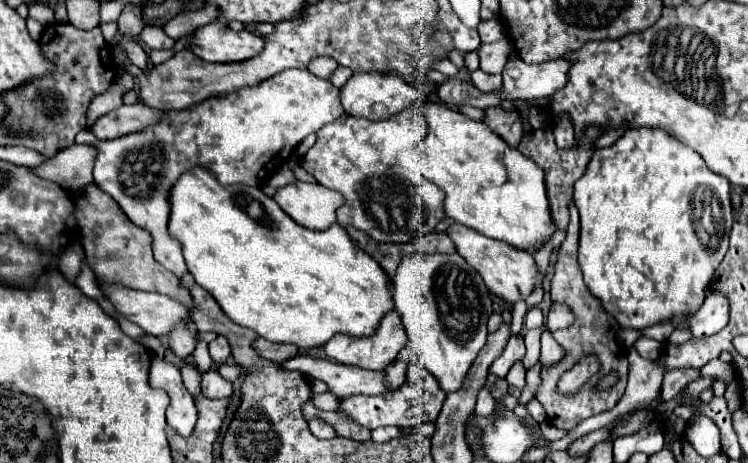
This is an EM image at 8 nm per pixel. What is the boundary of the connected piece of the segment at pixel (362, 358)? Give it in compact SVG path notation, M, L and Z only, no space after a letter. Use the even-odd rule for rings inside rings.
M388 313L382 323L380 329L372 335L372 337L364 337L364 339L354 339L354 337L332 337L332 341L324 347L328 359L342 363L342 365L354 365L354 367L362 367L362 369L370 369L370 371L384 371L400 353L400 349L406 345L406 333L404 327L400 325L400 317L398 313Z

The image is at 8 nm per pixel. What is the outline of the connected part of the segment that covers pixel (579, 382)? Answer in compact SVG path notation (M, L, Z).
M586 357L584 361L580 361L578 365L574 365L570 371L566 371L566 373L560 377L560 381L558 381L560 393L574 393L574 391L580 389L596 371L598 371L598 361L596 361L596 357Z

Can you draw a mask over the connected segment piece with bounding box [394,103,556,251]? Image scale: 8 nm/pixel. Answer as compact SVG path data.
M428 103L422 113L428 121L428 137L416 149L396 151L398 179L411 183L419 177L430 179L446 191L446 215L456 223L520 251L540 251L556 231L544 171L482 121L472 121L440 103Z

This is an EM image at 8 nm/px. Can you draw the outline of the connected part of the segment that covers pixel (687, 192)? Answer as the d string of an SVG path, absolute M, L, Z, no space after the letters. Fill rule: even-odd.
M632 127L614 145L596 149L590 163L588 163L588 167L586 167L586 173L576 181L576 185L574 185L574 201L576 201L576 207L578 207L580 217L582 217L582 221L580 221L582 239L580 239L578 261L580 261L580 267L582 267L582 273L584 273L584 281L588 281L588 289L592 289L592 293L596 293L596 297L600 297L602 307L616 317L620 327L644 329L648 325L656 325L656 323L670 321L670 319L676 319L676 317L682 319L682 317L692 315L704 303L704 289L706 289L712 273L718 269L720 261L724 259L724 255L726 255L724 249L728 249L728 245L724 245L724 241L720 241L718 249L710 251L696 237L696 229L692 225L692 193L696 193L696 189L700 189L700 185L712 185L712 193L716 193L716 201L720 201L720 209L724 209L724 229L730 229L730 225L732 225L732 203L730 203L730 185L728 185L728 181L724 181L720 175L712 173L704 165L704 159L694 149L688 149L688 147L680 145L676 139L668 137L668 133L664 133L660 129L652 129L652 127Z

